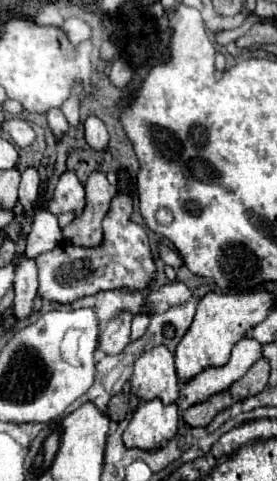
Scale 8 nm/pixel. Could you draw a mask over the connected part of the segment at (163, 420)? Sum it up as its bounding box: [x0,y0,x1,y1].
[124,398,178,450]

